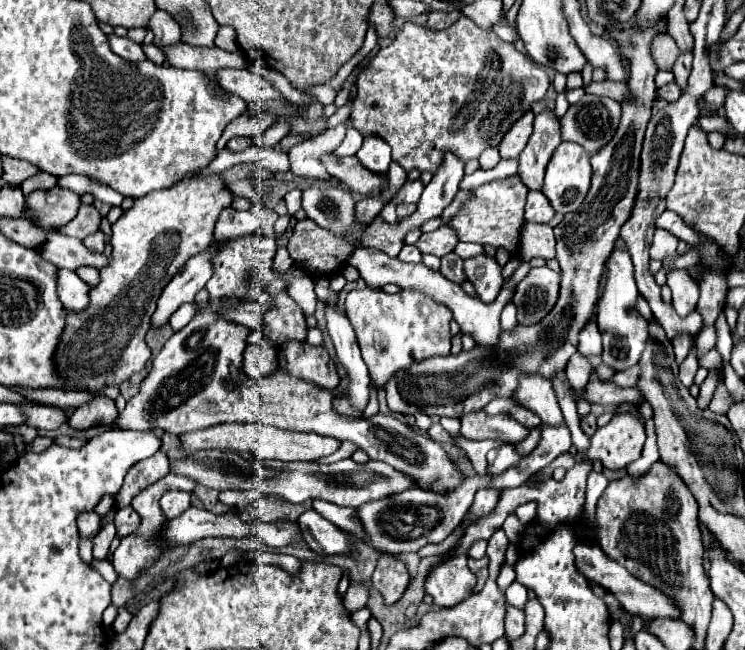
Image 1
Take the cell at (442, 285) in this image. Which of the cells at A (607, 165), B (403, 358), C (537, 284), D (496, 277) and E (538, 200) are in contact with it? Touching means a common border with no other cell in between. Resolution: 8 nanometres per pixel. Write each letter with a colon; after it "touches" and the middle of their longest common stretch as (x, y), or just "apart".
A: touches (491, 343)
B: touches (431, 298)
C: touches (519, 282)
D: touches (495, 297)
E: apart

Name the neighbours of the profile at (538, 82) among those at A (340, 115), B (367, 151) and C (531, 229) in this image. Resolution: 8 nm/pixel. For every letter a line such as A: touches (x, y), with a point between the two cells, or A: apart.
A: touches (351, 108)
B: touches (383, 140)
C: apart

